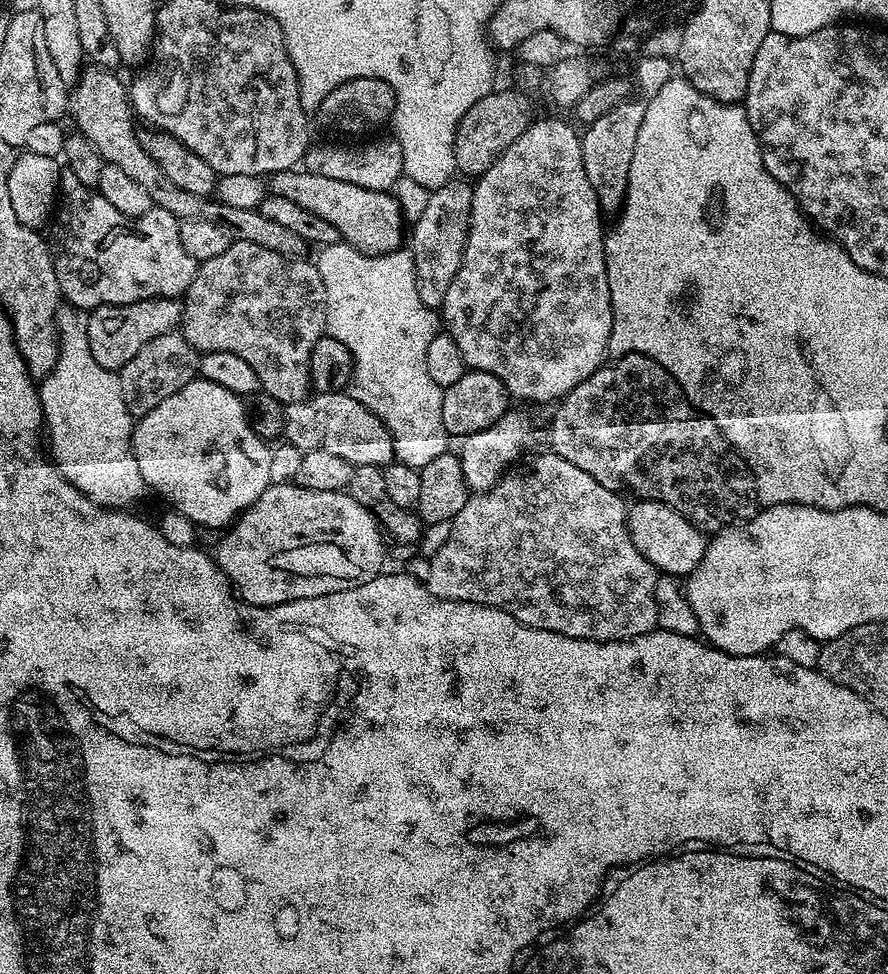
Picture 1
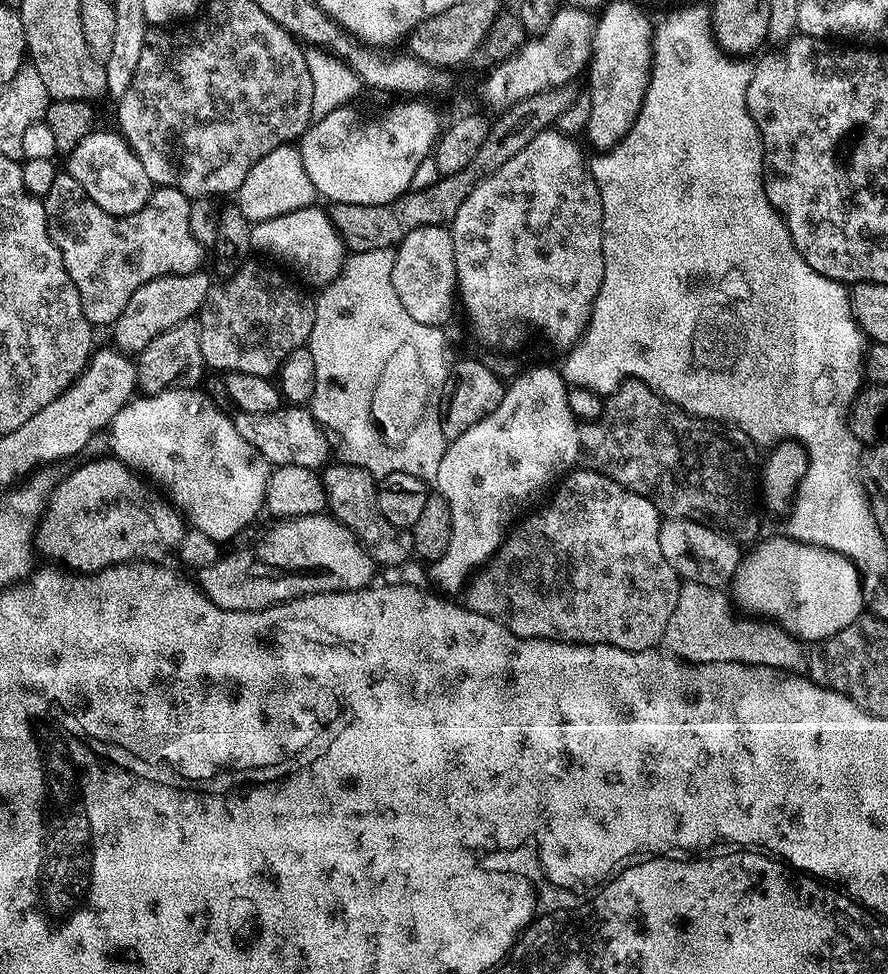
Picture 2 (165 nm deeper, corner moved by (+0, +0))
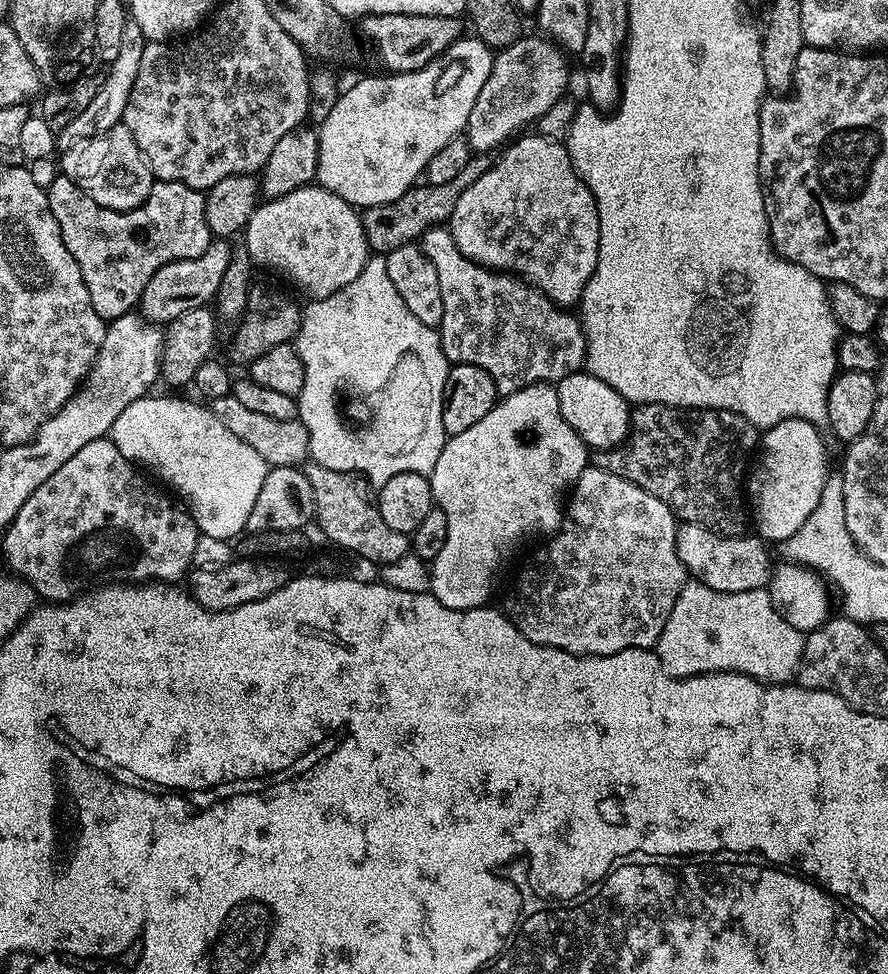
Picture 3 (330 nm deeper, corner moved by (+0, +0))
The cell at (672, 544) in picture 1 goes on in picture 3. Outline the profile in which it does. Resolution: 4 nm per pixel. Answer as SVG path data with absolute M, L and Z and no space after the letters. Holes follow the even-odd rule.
M681 523L674 533L674 551L680 565L693 581L710 586L719 592L745 592L755 581L767 581L770 576L769 565L764 565L768 554L759 539L738 536L720 536L706 530L701 524Z

